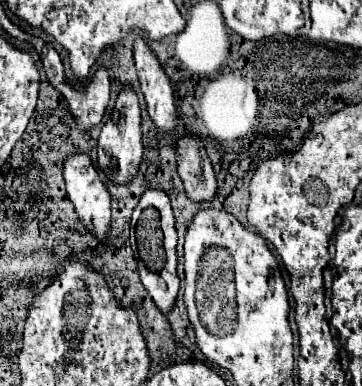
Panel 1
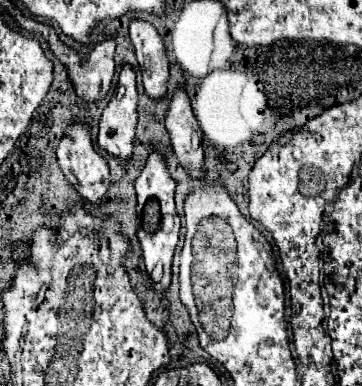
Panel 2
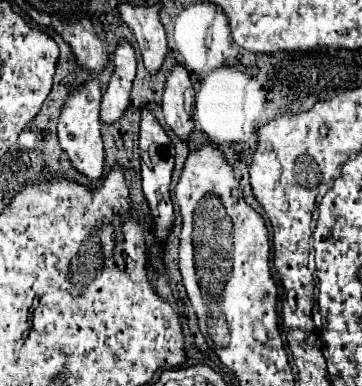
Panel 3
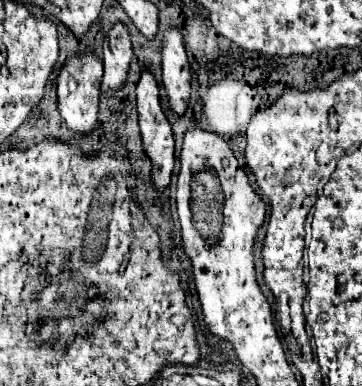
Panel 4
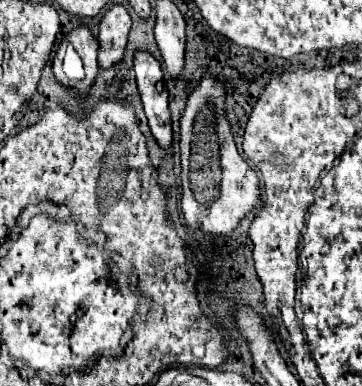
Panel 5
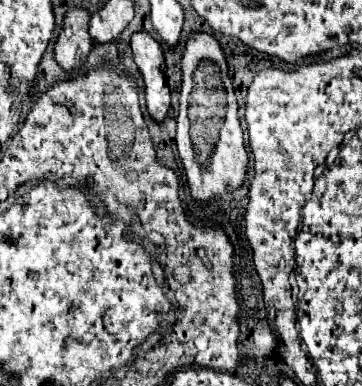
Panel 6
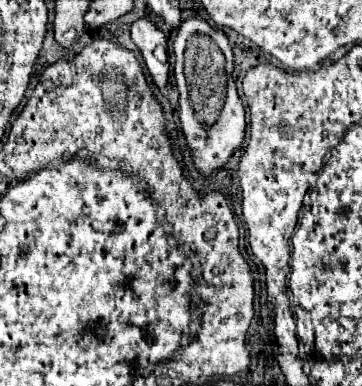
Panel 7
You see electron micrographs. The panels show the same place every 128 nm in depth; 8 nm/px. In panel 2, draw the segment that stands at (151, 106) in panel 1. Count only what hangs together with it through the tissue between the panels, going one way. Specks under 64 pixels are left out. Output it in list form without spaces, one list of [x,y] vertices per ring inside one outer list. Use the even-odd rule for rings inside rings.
[[[132,20],[130,40],[136,50],[136,58],[142,70],[144,90],[152,100],[162,100],[166,96],[168,82],[168,60],[164,54],[164,42],[150,22]]]

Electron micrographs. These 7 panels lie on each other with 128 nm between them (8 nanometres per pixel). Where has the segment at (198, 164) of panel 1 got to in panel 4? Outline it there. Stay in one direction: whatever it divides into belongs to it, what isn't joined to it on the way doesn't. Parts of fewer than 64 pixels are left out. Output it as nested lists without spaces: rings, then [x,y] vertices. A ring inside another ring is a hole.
[[[170,28],[164,34],[162,50],[162,86],[168,92],[168,110],[174,116],[184,116],[190,104],[190,66],[184,52],[180,30]]]

